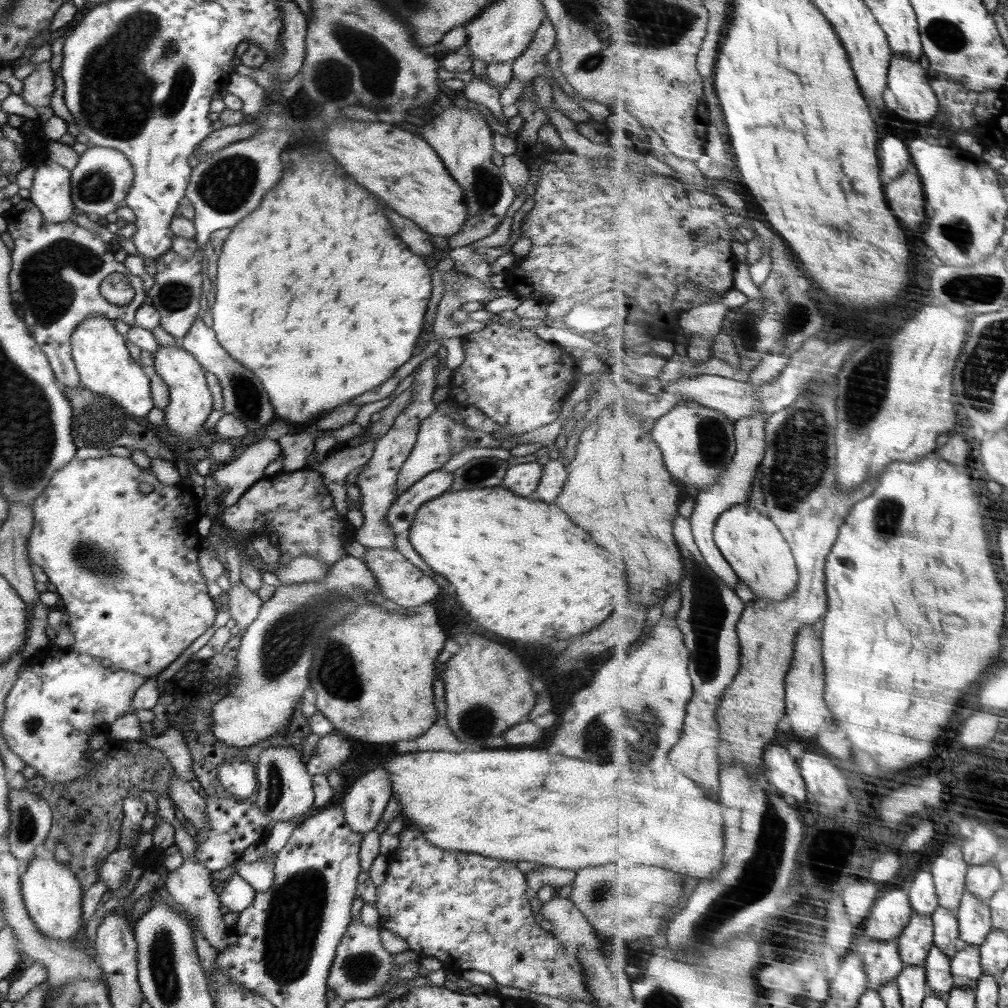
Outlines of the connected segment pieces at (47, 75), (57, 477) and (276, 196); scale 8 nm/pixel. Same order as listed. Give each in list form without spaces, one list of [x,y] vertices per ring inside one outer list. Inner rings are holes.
[[[48,61],[38,63],[36,69],[23,79],[23,89],[19,95],[26,104],[43,110],[50,104],[54,92],[54,76]]]
[[[108,455],[106,458],[88,458],[88,460],[72,459],[70,463],[61,466],[58,472],[54,473],[50,484],[46,486],[44,492],[36,498],[31,506],[33,510],[33,527],[27,549],[31,562],[44,570],[49,582],[56,586],[60,598],[60,607],[65,611],[67,624],[71,628],[74,637],[72,647],[80,655],[88,654],[98,659],[106,659],[112,663],[116,670],[132,672],[144,677],[144,679],[156,677],[172,664],[180,654],[196,640],[202,636],[208,628],[214,624],[217,609],[213,598],[208,595],[206,578],[200,570],[198,562],[199,552],[201,551],[202,538],[196,532],[196,523],[200,518],[199,504],[200,499],[195,497],[193,491],[183,484],[175,486],[166,485],[158,479],[149,469],[140,468],[132,459],[120,458],[120,456]],[[146,482],[154,489],[149,494],[141,493],[138,484]]]
[[[318,154],[302,158],[300,164],[284,166],[282,180],[276,184],[276,188],[272,188],[262,198],[260,210],[254,210],[231,229],[228,238],[224,240],[217,264],[215,281],[217,291],[215,303],[211,308],[214,313],[213,330],[216,338],[220,346],[234,360],[243,364],[256,375],[256,378],[260,379],[263,389],[268,393],[274,414],[292,424],[314,422],[323,412],[330,412],[346,404],[352,398],[374,390],[392,378],[394,372],[412,358],[414,346],[418,342],[418,336],[424,324],[424,314],[426,314],[426,306],[428,306],[430,290],[432,290],[432,269],[426,266],[424,258],[416,256],[398,238],[390,220],[380,210],[378,198],[372,196],[368,190],[364,190],[360,184],[352,182],[352,178],[348,178],[330,156],[320,160]]]

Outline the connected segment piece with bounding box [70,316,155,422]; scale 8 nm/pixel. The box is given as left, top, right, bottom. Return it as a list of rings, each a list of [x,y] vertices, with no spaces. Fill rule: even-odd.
[[[90,316],[78,325],[70,340],[72,358],[81,384],[114,400],[125,409],[126,414],[145,422],[148,412],[155,407],[150,379],[144,373],[146,369],[130,357],[124,338],[116,331],[112,321],[104,317]]]

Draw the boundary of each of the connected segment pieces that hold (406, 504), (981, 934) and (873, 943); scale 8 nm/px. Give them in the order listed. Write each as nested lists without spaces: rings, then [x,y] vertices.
[[[433,470],[409,486],[402,494],[398,494],[387,514],[388,524],[395,534],[398,536],[409,534],[410,525],[418,508],[424,502],[450,490],[452,481],[451,472]]]
[[[969,890],[965,892],[958,915],[961,939],[969,944],[981,946],[995,929],[992,907]]]
[[[871,938],[860,943],[859,954],[866,960],[870,988],[874,990],[879,990],[903,975],[905,964],[900,954],[899,938],[894,940]]]

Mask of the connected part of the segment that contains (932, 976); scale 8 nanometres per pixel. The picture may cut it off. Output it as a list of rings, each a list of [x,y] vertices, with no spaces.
[[[936,946],[927,958],[930,989],[946,998],[949,998],[951,992],[958,986],[957,979],[952,973],[952,959]]]

